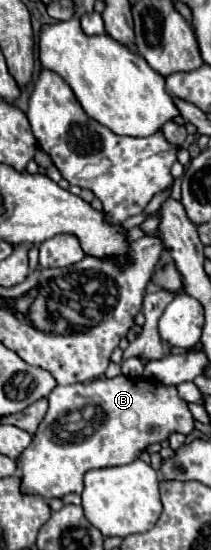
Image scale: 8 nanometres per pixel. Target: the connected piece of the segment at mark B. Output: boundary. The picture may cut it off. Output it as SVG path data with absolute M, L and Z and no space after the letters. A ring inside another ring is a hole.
M118 375L114 379L104 377L90 383L74 383L66 387L58 385L48 395L48 401L50 409L38 427L34 441L18 459L18 467L22 471L22 491L42 495L44 499L82 493L82 479L86 471L128 465L136 461L150 445L168 441L174 433L190 435L194 431L194 417L188 403L178 395L176 387L154 383L144 377L130 379ZM70 401L82 401L82 405L70 405ZM88 403L100 407L106 413L106 421L98 425L92 435L62 435L62 429L58 429L60 419L64 419L68 413L80 411Z

